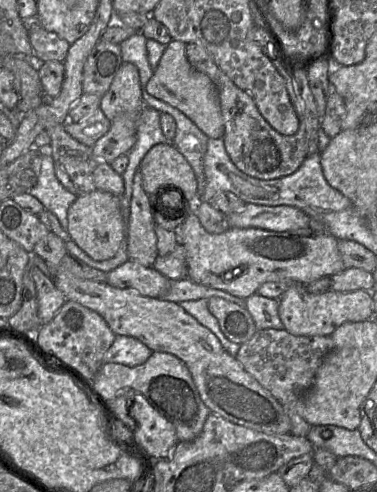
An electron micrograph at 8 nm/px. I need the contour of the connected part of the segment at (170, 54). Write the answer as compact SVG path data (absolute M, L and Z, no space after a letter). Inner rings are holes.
M172 40L166 46L153 76L147 83L147 92L183 112L208 138L223 139L224 122L217 88L206 74L191 66L186 57L186 45L182 41Z

